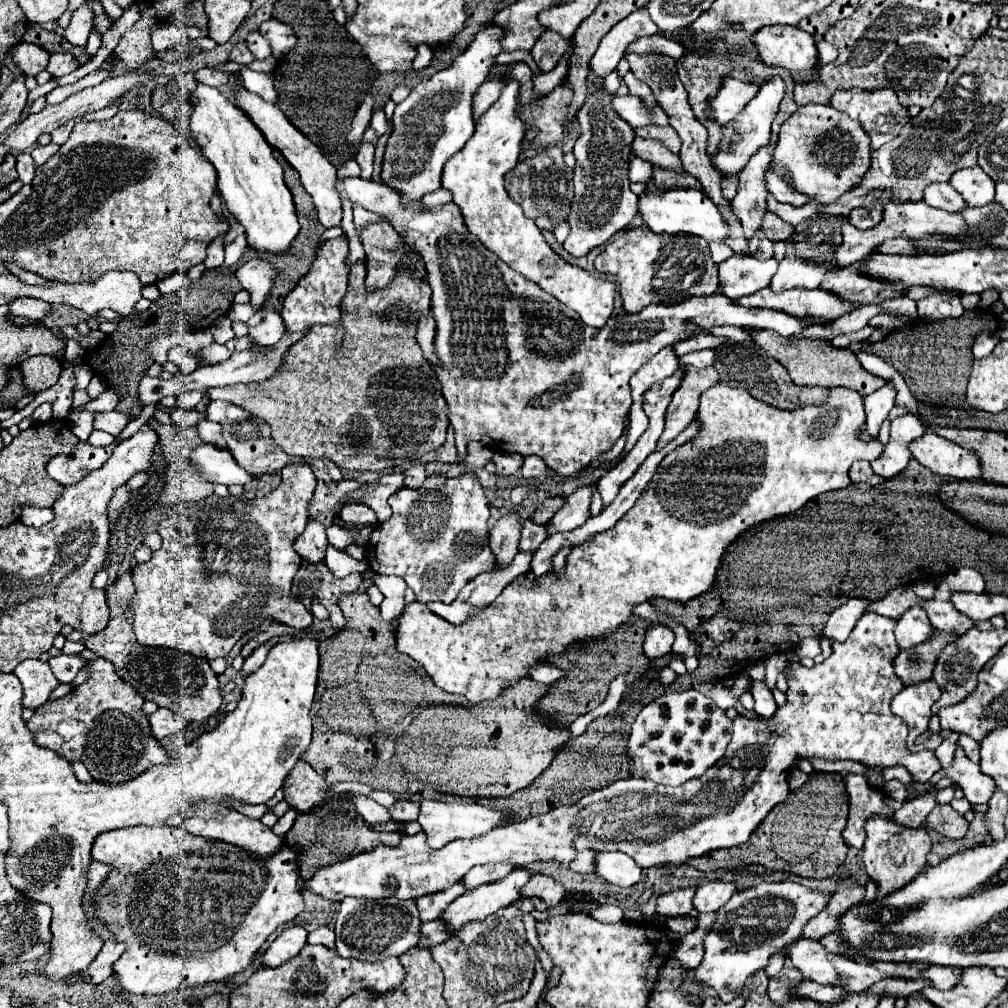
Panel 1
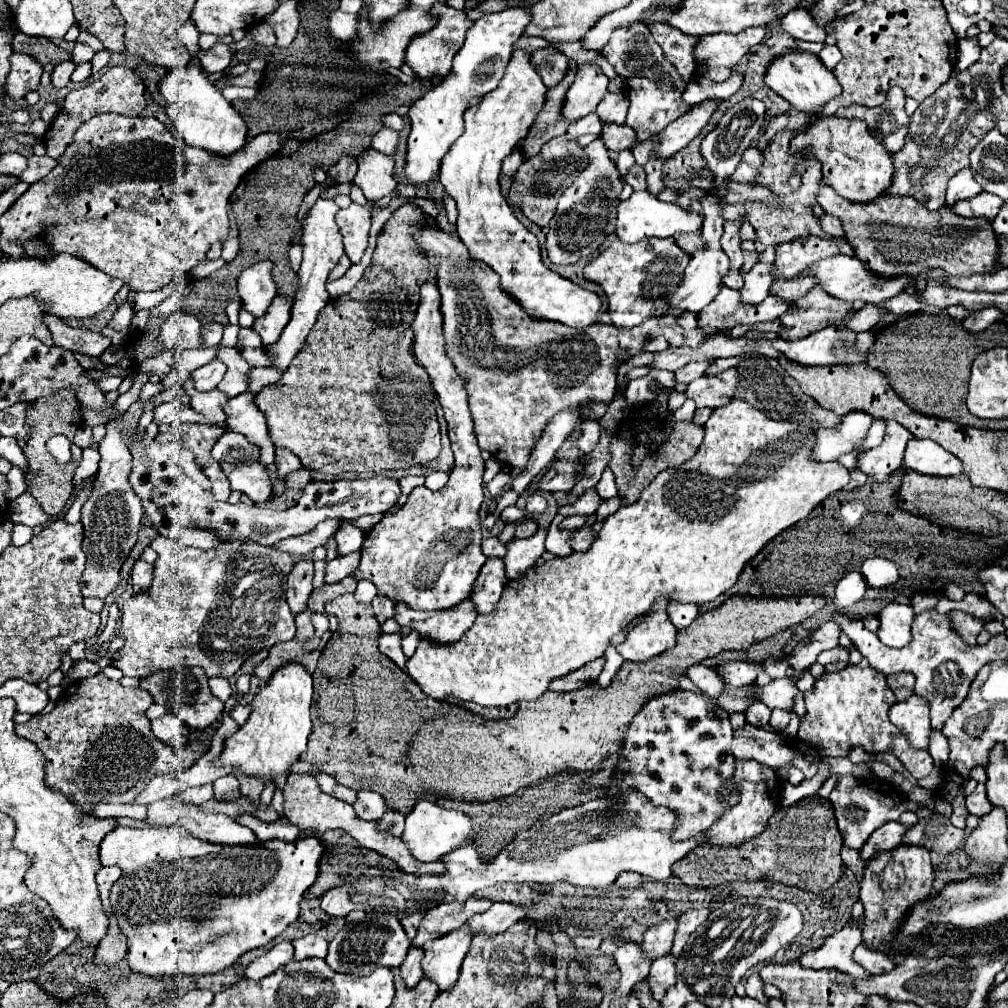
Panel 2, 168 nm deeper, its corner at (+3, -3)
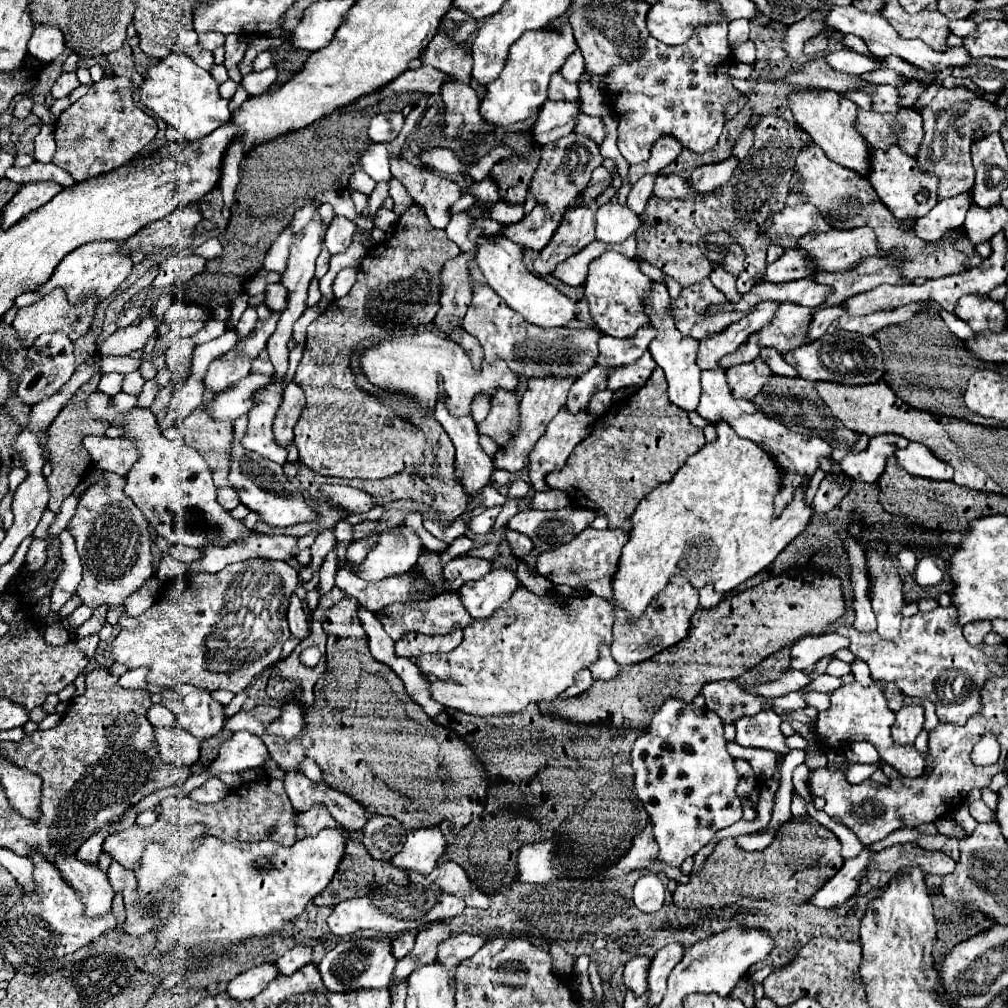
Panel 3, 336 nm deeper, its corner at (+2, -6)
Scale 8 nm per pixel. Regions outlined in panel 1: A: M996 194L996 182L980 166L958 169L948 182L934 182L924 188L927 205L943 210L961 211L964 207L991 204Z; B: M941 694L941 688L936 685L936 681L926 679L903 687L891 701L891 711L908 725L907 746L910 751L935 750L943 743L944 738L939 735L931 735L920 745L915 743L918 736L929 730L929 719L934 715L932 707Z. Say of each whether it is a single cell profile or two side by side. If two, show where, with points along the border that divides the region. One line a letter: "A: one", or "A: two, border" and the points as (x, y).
A: two, border (948, 181), (958, 194), (966, 206)
B: one

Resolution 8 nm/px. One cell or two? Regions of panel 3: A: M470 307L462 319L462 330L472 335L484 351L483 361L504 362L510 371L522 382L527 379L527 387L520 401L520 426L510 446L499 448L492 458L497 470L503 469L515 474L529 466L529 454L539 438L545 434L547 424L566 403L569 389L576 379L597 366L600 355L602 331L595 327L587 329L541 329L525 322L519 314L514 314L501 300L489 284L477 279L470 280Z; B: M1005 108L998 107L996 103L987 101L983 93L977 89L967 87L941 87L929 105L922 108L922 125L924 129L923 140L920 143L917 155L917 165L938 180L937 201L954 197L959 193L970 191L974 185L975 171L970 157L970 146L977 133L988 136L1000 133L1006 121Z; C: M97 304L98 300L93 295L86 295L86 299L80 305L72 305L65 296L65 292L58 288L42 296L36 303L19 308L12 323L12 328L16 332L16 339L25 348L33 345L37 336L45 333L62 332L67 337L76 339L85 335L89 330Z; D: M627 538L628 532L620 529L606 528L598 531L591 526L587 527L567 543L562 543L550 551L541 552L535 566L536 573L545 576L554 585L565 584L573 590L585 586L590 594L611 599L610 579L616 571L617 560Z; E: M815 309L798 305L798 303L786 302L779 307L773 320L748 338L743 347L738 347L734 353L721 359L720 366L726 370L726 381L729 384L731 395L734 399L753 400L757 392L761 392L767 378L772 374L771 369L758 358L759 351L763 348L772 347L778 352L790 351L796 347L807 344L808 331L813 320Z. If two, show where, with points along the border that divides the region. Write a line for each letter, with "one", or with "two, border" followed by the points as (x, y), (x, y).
A: two, border (574, 379), (571, 377), (557, 378), (549, 376), (531, 377), (527, 380)
B: one
C: one
D: one
E: two, border (757, 358), (732, 365), (726, 370)

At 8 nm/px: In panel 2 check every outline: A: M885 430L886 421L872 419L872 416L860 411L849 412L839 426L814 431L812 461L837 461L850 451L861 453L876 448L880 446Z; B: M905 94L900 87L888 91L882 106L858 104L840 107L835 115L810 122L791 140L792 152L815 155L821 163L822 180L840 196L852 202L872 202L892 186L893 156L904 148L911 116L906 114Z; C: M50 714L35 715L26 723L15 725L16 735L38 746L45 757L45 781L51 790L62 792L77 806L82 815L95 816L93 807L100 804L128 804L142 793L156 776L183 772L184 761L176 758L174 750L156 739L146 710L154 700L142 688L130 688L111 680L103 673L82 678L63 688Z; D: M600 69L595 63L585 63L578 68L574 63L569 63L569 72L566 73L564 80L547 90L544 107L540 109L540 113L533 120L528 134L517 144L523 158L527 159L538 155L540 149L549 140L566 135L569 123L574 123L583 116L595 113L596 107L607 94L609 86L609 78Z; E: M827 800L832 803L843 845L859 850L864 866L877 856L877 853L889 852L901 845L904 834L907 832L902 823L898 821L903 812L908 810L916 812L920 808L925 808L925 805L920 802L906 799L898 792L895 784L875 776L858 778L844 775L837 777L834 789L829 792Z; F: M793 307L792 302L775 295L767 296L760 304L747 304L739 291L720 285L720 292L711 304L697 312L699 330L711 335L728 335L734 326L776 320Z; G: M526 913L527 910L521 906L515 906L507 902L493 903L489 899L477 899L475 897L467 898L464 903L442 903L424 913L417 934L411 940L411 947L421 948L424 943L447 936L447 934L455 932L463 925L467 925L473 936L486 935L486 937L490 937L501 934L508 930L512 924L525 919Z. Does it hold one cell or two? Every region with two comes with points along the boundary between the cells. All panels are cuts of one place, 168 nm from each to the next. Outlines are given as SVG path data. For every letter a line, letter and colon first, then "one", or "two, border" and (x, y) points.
A: two, border (874, 419), (866, 434), (853, 450)
B: two, border (834, 115), (861, 119), (868, 126), (871, 133), (887, 149), (894, 153)
C: one
D: two, border (577, 68), (561, 105), (563, 118), (568, 123)
E: two, border (897, 821), (892, 820), (880, 825), (867, 838), (859, 851)
F: one
G: two, border (493, 903), (485, 911), (472, 915), (465, 924)

